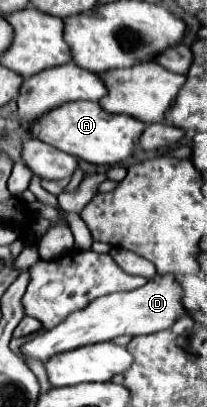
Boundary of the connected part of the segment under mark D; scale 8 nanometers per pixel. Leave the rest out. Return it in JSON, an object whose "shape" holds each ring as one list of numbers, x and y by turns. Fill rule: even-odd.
{"shape":[[157,275,137,291,123,291,123,293,113,293,113,295,95,299,89,307,71,313,57,327,39,331,31,341,27,341,21,347,21,353,27,359,37,359,45,363,53,355,59,355,77,347,85,347,91,343,111,341,119,335,137,337,137,335,149,335,149,333,169,329,185,313,181,305,181,297,183,297,183,291,181,287,177,287,177,283,173,283,173,279,163,279,161,275]]}

